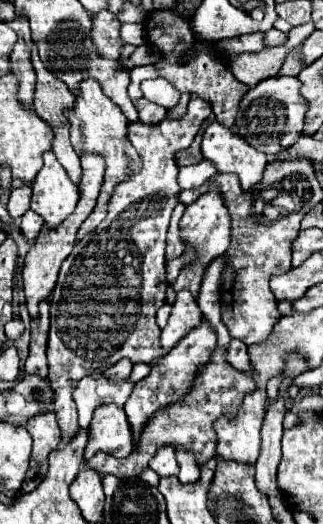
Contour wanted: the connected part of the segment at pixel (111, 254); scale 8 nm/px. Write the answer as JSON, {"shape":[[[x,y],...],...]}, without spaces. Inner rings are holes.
{"shape":[[[191,98],[185,116],[165,116],[159,124],[143,124],[141,120],[129,122],[129,140],[137,148],[143,168],[133,178],[117,186],[109,202],[107,218],[83,240],[79,240],[67,260],[61,264],[59,280],[51,296],[51,332],[47,344],[49,358],[49,384],[55,392],[55,416],[63,440],[71,440],[79,432],[77,408],[73,404],[73,388],[83,378],[83,372],[105,372],[121,358],[129,358],[133,364],[151,364],[165,354],[159,336],[161,328],[155,324],[159,306],[165,304],[165,290],[169,286],[165,276],[165,236],[173,208],[179,204],[179,182],[175,154],[191,146],[203,120],[211,114],[211,104],[203,98]]]}

